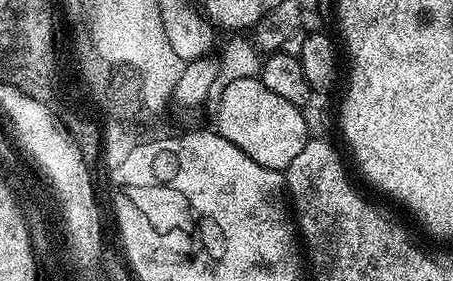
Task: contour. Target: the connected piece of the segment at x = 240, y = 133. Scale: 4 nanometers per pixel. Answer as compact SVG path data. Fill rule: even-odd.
M260 77L234 81L223 92L218 105L216 131L248 154L258 164L284 171L308 142L302 109L278 97L263 84Z

